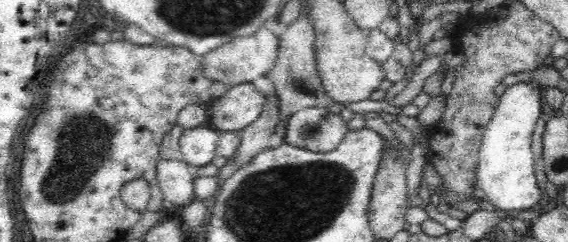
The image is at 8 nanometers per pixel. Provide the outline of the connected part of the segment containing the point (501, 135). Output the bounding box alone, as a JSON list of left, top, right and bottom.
[475,81,542,211]

